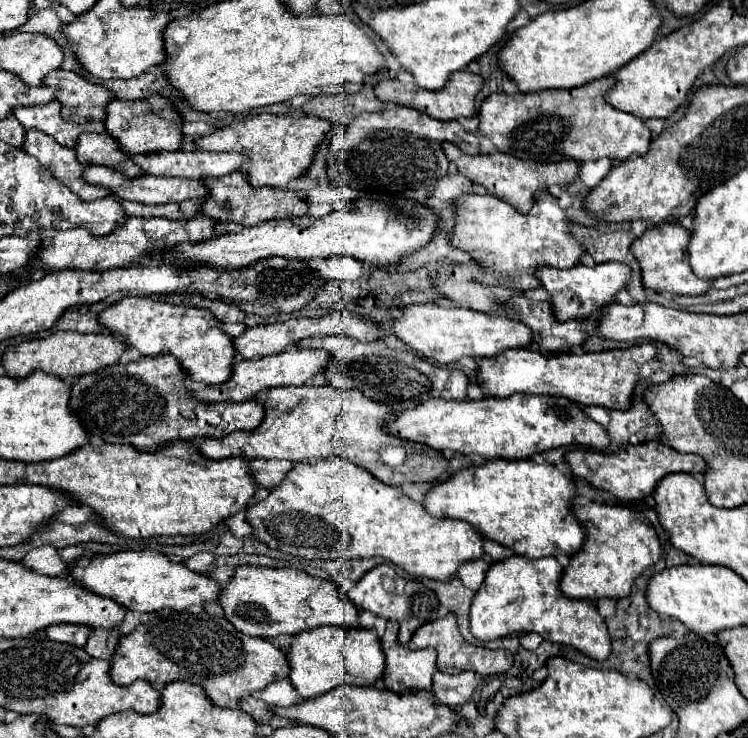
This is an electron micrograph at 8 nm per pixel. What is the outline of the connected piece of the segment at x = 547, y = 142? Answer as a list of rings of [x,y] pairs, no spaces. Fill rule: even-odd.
[[[613,77],[595,79],[573,89],[547,89],[537,93],[493,93],[479,107],[479,135],[489,137],[491,143],[519,159],[551,163],[573,159],[577,163],[597,161],[609,157],[621,163],[633,155],[645,155],[651,133],[643,119],[623,113],[605,103],[603,93],[613,85]]]

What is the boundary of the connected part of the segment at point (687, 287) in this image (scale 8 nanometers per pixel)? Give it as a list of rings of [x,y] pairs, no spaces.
[[[661,223],[657,227],[647,229],[639,239],[631,243],[631,253],[641,265],[641,281],[643,287],[655,293],[675,293],[675,295],[703,295],[711,281],[697,279],[687,261],[687,245],[689,245],[689,231],[683,229],[679,223]]]

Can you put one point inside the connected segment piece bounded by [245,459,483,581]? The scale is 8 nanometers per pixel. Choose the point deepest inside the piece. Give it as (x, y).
(330, 509)

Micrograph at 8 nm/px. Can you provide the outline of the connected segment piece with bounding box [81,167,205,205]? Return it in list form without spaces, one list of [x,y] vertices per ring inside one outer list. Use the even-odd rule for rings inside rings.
[[[85,167],[81,179],[91,183],[91,185],[105,187],[111,195],[115,195],[119,199],[137,201],[137,203],[143,203],[143,205],[181,203],[181,201],[187,201],[187,199],[203,199],[203,195],[205,195],[205,187],[197,179],[157,179],[157,177],[151,177],[151,175],[141,175],[141,177],[129,179],[129,177],[121,175],[119,171],[113,171],[111,167]]]

